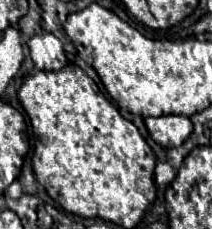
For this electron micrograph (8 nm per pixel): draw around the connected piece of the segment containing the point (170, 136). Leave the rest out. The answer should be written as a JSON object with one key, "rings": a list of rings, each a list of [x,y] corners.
{"rings":[[[158,116],[144,120],[150,138],[162,148],[180,146],[192,134],[192,122],[186,116]]]}

